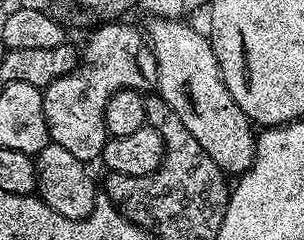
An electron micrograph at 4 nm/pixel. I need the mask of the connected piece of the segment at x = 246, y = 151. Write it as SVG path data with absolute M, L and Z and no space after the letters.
M152 19L146 27L146 38L152 44L152 52L158 65L158 81L155 90L178 113L178 118L190 129L190 133L210 157L224 171L225 176L239 177L250 169L250 165L256 156L256 135L251 119L238 109L234 97L230 97L230 89L226 89L226 81L222 81L222 73L218 65L218 57L214 57L212 40L207 34L195 31L188 21L178 19Z

